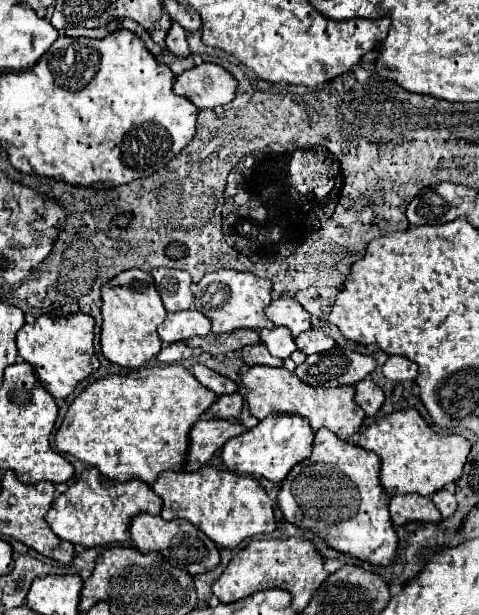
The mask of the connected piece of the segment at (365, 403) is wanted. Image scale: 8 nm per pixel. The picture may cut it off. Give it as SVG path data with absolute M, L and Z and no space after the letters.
M371 379L359 381L355 385L355 403L367 413L367 417L373 417L381 409L383 401L385 397L383 397L381 387L375 385Z

